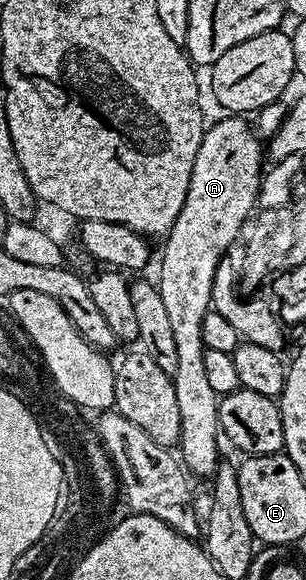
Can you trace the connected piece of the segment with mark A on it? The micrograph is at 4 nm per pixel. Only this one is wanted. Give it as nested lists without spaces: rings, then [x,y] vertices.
[[[225,116],[222,122],[217,122],[206,129],[203,140],[199,144],[199,152],[195,152],[195,168],[191,168],[191,184],[187,188],[187,200],[183,200],[183,208],[179,212],[179,216],[175,220],[175,224],[170,228],[168,234],[164,235],[163,243],[165,242],[165,255],[161,258],[161,282],[159,281],[159,289],[163,296],[163,304],[167,307],[167,317],[171,323],[171,332],[175,339],[175,349],[178,360],[178,367],[175,368],[175,372],[171,376],[173,383],[175,384],[175,397],[179,403],[179,424],[181,425],[181,440],[179,443],[179,458],[183,463],[186,471],[190,475],[208,479],[217,470],[217,464],[219,461],[219,451],[217,449],[217,439],[219,437],[219,427],[217,425],[217,404],[219,396],[215,392],[215,388],[211,388],[211,384],[207,380],[205,371],[205,365],[203,365],[203,356],[205,355],[206,348],[203,344],[203,320],[207,317],[212,307],[213,301],[211,300],[211,284],[215,282],[215,268],[226,257],[225,254],[229,250],[229,245],[236,240],[241,234],[241,229],[246,226],[250,221],[253,206],[258,205],[257,194],[261,191],[261,180],[263,177],[263,165],[261,166],[261,154],[263,158],[263,142],[252,129],[245,130],[246,119],[241,116]]]

